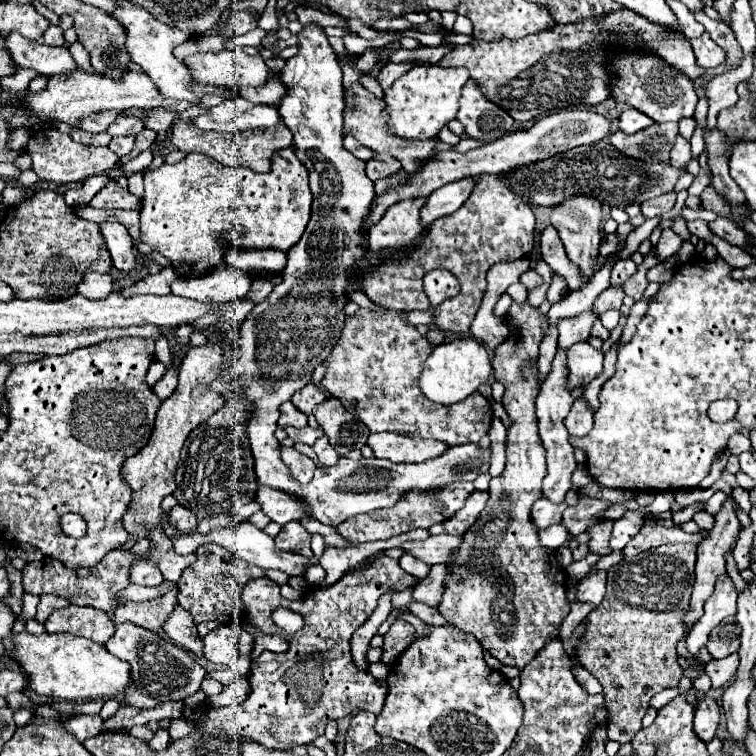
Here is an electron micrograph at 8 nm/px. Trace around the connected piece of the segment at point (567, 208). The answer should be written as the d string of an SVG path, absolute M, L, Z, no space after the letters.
M570 196L570 198L562 200L560 204L556 204L556 208L552 208L550 224L558 230L570 260L580 266L582 276L586 280L592 278L592 274L594 274L592 266L596 264L596 254L598 254L598 248L600 248L600 242L604 236L602 228L600 228L602 226L602 202L594 196Z

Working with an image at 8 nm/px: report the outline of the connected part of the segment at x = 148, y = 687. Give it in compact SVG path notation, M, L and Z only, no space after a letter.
M116 624L116 634L106 642L106 650L132 666L132 684L128 684L124 702L138 710L148 710L168 700L184 700L200 690L206 676L206 670L198 664L196 656L134 624Z

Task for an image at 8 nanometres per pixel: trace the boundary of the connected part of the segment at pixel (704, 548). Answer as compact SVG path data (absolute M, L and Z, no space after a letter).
M728 498L722 506L722 510L716 514L716 526L710 530L708 538L698 546L698 560L696 560L696 572L694 572L694 592L692 592L692 600L690 600L690 608L684 616L684 638L688 636L688 632L692 630L692 626L700 620L702 612L704 612L704 602L710 598L710 594L714 592L714 584L718 580L720 574L726 572L726 560L724 560L724 552L730 550L730 544L736 540L738 532L740 532L740 522L734 514L734 506L732 500Z

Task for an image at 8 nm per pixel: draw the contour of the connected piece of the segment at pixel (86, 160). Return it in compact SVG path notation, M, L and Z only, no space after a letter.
M48 128L48 130L32 134L32 138L28 140L26 152L32 156L32 170L40 176L40 180L56 182L56 184L78 182L96 174L104 174L112 170L118 162L118 156L110 148L94 148L94 146L78 144L72 140L70 134L64 134L56 128Z

